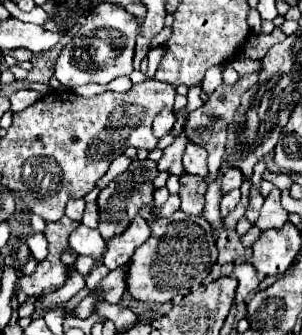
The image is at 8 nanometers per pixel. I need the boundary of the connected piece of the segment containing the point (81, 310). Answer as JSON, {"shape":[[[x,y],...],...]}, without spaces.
{"shape":[[[89,293],[77,307],[75,307],[75,311],[73,311],[73,315],[75,317],[79,317],[79,319],[85,319],[85,317],[89,317],[91,313],[93,313],[93,305],[99,301],[99,293]]]}

